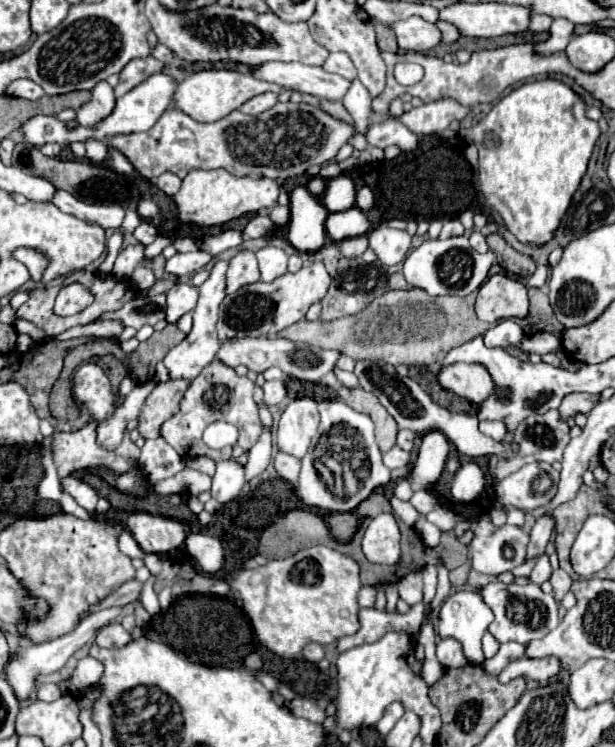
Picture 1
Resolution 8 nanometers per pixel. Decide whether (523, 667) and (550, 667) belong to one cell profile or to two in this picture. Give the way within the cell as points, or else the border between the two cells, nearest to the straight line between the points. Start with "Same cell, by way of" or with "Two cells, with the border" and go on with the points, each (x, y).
Same cell, by way of (536, 672)

